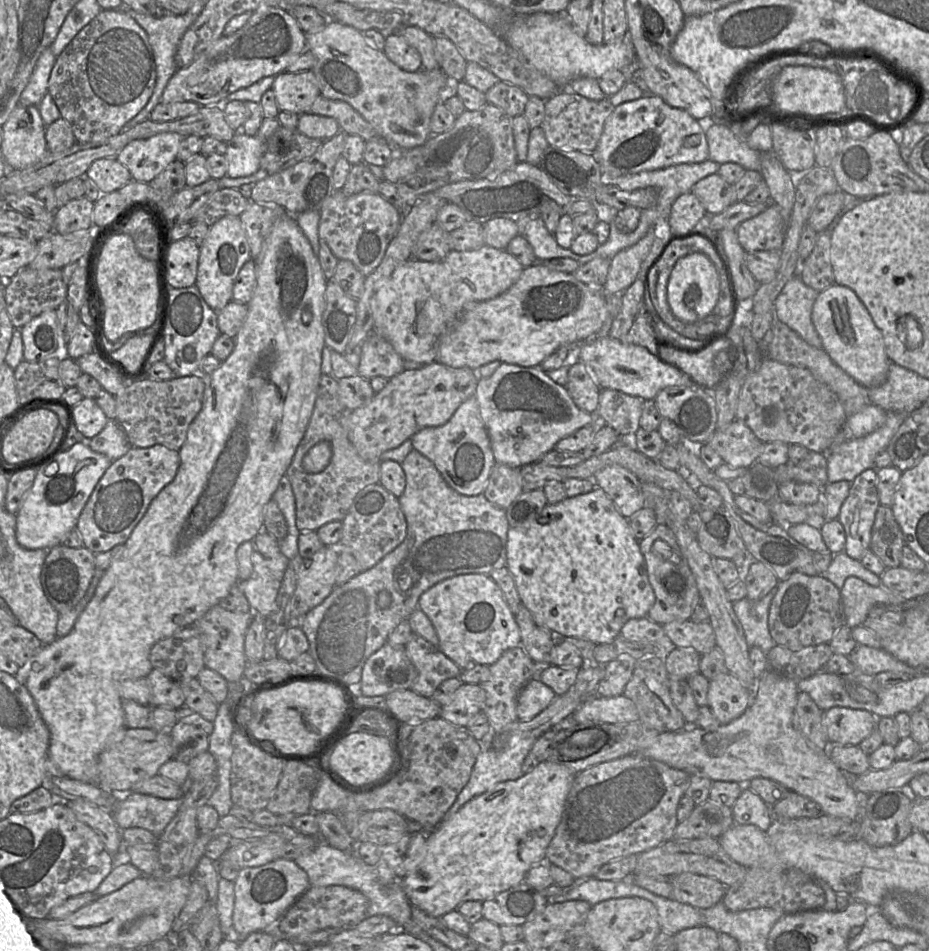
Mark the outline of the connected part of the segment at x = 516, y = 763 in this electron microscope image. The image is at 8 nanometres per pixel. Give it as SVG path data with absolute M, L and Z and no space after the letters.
M490 732L485 739L480 741L482 743L482 749L473 766L470 779L459 793L448 814L455 814L469 800L492 789L496 784L516 780L524 775L522 770L523 762L537 738L531 737L529 734L505 735L507 738L506 747L503 749L494 749L491 746L492 737L493 733Z

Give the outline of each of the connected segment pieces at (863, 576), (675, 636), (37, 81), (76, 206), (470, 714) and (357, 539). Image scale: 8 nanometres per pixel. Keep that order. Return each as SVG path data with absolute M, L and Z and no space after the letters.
M844 551L834 555L827 570L820 575L839 589L848 577L857 577L871 586L882 586L880 576L866 569L860 560L849 557Z
M691 619L663 624L663 629L673 645L705 654L716 648L716 638L711 624Z
M50 47L45 49L38 58L31 77L22 91L18 105L38 107L41 99L47 93L48 82L55 63L55 56Z
M85 197L69 201L54 212L52 230L69 234L87 230L93 225L94 202Z
M463 683L450 697L450 702L440 706L439 717L461 727L483 711L485 692L479 684Z
M370 484L355 497L345 518L338 544L356 558L361 572L368 570L393 551L405 539L407 522L400 507L399 499L381 484Z

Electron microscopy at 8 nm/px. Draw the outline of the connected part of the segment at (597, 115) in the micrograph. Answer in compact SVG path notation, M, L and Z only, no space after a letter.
M562 88L560 93L545 101L545 116L541 129L551 147L594 153L603 132L604 123L614 108L608 98L593 101L568 88Z

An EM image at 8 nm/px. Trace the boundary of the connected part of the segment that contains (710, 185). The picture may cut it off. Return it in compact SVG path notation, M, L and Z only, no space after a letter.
M718 173L698 181L691 190L701 201L707 216L717 215L735 203L734 186Z

